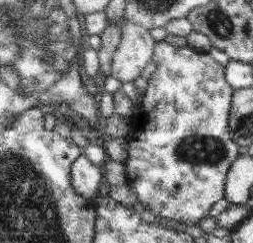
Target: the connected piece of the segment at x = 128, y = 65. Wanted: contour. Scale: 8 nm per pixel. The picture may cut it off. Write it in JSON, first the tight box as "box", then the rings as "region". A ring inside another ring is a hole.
{"box":[110,20,154,84],"region":[[[124,20],[110,65],[110,75],[122,84],[132,82],[140,76],[146,63],[151,61],[154,39],[147,29]]]}

